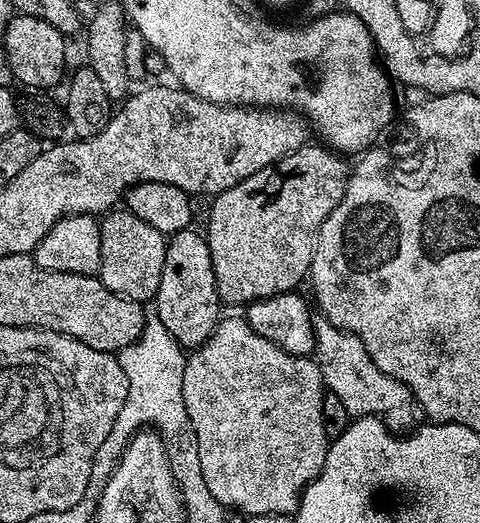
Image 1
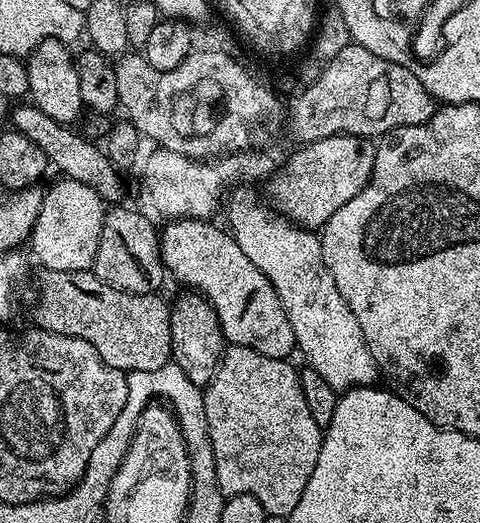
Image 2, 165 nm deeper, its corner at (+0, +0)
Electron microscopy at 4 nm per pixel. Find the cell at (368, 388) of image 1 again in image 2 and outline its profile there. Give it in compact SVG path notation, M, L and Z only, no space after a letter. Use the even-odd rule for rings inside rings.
M236 186L231 189L230 195L226 200L226 208L228 204L228 224L233 238L236 239L236 244L242 246L242 254L246 254L246 258L250 258L250 262L254 262L254 266L258 266L258 270L262 270L262 274L266 274L266 278L270 278L270 282L274 286L274 290L278 294L278 298L282 302L282 306L286 310L286 314L290 318L290 326L296 335L296 347L299 355L304 355L304 364L309 368L318 370L318 374L322 374L322 378L326 378L326 382L330 382L330 386L336 389L337 393L343 394L349 388L367 388L377 383L378 369L374 362L374 354L370 354L370 346L366 346L366 338L362 334L362 326L358 326L358 318L354 318L354 310L350 310L350 306L346 302L346 298L342 298L342 294L338 290L338 286L334 282L334 274L330 274L330 270L324 261L322 254L322 242L320 236L315 231L307 228L301 228L300 225L295 224L293 220L287 219L283 212L277 212L275 207L269 206L260 196L255 192L257 190L252 186Z

